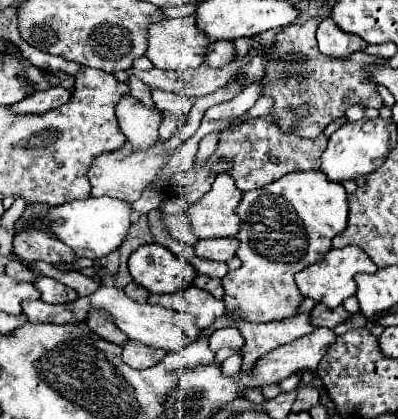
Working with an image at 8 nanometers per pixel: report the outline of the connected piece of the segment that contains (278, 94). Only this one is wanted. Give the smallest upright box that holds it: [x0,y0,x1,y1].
[260,17,382,139]

